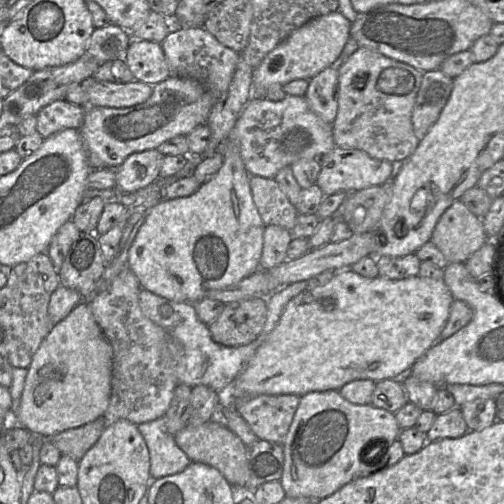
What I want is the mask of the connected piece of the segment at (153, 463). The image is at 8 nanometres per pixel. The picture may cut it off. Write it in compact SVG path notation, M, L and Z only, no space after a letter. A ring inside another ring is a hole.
M164 416L137 427L149 451L151 480L179 473L191 463L167 431Z

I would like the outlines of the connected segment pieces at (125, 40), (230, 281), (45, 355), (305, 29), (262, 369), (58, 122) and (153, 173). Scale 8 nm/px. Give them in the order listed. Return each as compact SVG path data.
M109 24L94 28L86 53L99 63L105 63L122 58L131 41L132 38L127 30L115 24Z
M226 140L223 142L223 158L223 164L218 172L209 178L206 182L201 184L194 193L189 196L180 198L161 199L149 211L144 222L139 227L136 236L130 246L127 260L127 267L134 273L141 285L141 288L170 301L195 304L198 301L204 299L208 291L225 289L234 286L260 269L260 258L263 249L263 233L266 226L258 213L251 195L249 184L251 176L245 169L240 155L239 146L237 146L235 143L226 143Z
M88 302L79 303L69 315L55 324L42 341L28 367L20 406L13 421L34 436L50 437L88 424L103 416L110 401L113 352L97 324Z
M334 11L318 16L293 31L253 69L251 98L265 99L265 91L271 85L284 85L295 79L311 80L322 70L330 67L350 38L350 29L351 22L339 11Z
M351 269L336 271L334 277L327 284L314 289L306 289L289 301L275 328L266 336L266 339L257 348L242 371L228 386L224 397L226 397L228 404L233 405L233 401L246 400L263 394L295 394L301 397L313 391L339 390L346 383L357 379L371 379L378 382L384 379L402 378L410 371L412 365L436 343L447 323L453 301L454 298L444 280L423 278L419 275L401 280L391 280L380 276L370 279L355 273Z
M56 100L37 114L37 132L46 139L65 129L79 130L83 124L86 107L66 100Z
M145 150L129 155L116 169L116 186L119 193L134 193L160 177L164 156L157 150Z

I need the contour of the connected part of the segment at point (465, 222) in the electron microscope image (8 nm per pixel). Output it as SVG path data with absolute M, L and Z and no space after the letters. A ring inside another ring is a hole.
M456 200L438 220L430 240L449 263L465 263L487 242L482 218Z

